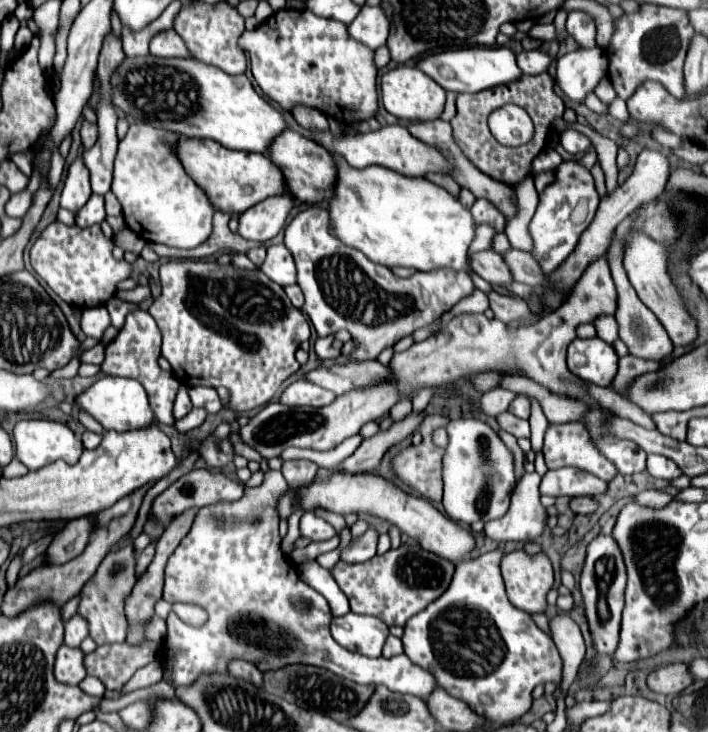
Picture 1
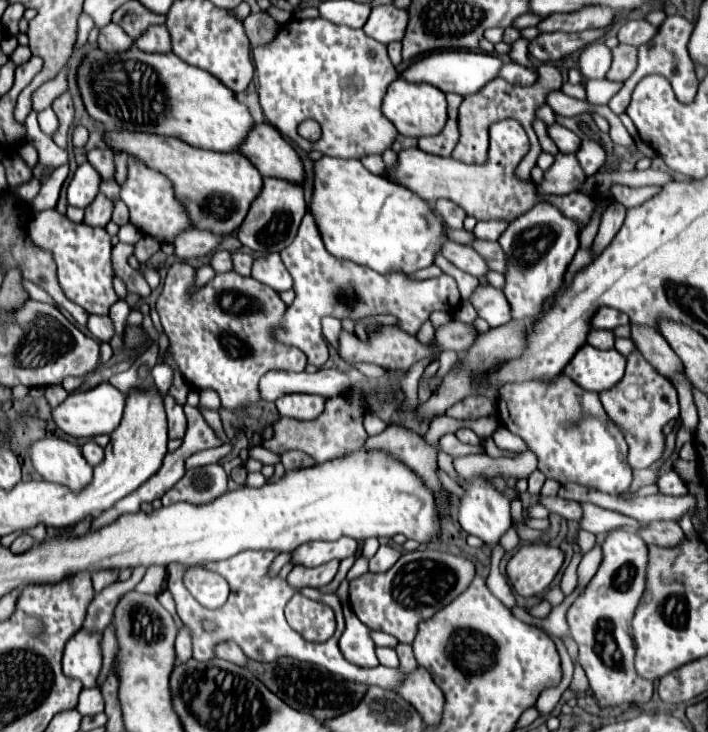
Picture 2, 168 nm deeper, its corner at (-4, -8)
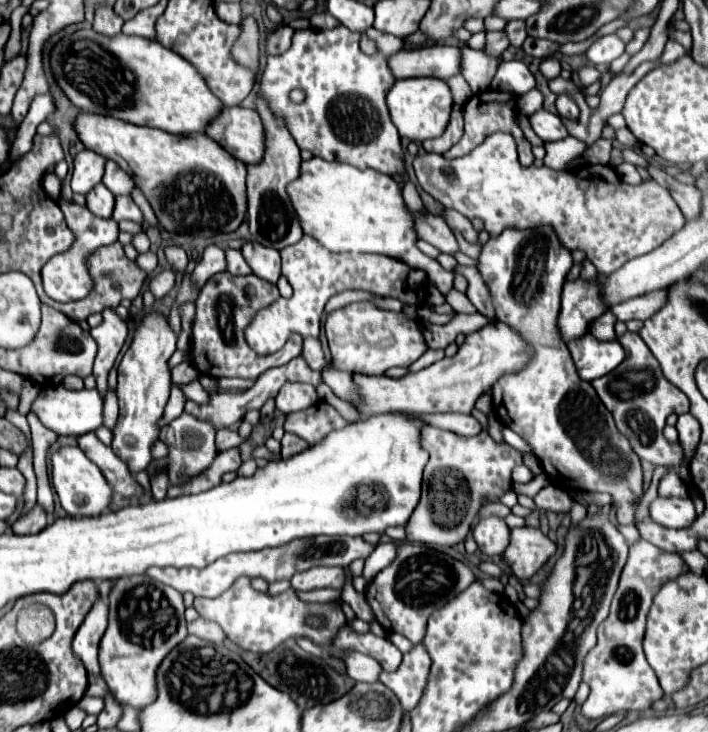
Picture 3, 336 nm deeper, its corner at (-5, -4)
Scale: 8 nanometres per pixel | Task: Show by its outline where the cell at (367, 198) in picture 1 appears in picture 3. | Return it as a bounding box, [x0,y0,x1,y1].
[288,157,453,295]

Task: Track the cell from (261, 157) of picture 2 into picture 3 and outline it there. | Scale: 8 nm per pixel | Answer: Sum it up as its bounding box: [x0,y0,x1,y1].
[206,107,264,165]

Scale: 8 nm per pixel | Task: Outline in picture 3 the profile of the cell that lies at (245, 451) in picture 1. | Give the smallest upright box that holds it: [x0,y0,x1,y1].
[178,379,208,403]

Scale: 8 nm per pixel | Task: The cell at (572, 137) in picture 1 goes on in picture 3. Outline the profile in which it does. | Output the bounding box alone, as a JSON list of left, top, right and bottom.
[530,109,568,143]

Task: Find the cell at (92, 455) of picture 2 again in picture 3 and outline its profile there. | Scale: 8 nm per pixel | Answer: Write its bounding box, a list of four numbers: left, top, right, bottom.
[78,433,144,501]

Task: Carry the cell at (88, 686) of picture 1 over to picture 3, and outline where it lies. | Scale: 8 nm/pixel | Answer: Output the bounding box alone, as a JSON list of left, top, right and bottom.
[78,695,104,715]

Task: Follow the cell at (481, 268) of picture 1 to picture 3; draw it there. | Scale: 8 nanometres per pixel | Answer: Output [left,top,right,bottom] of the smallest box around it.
[412,211,458,253]

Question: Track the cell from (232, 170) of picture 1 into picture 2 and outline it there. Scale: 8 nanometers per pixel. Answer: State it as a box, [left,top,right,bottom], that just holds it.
[109,131,263,235]

